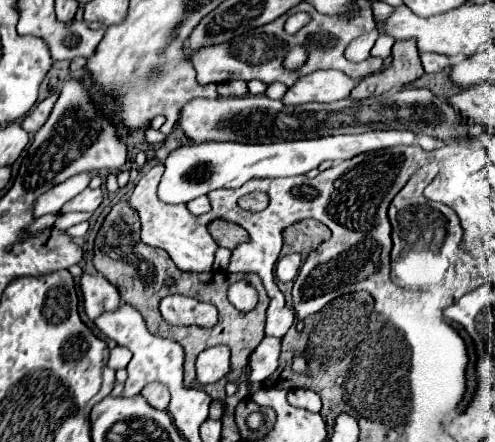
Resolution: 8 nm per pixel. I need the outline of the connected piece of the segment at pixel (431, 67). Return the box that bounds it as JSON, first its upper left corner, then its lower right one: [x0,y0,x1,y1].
[420,53,450,73]

